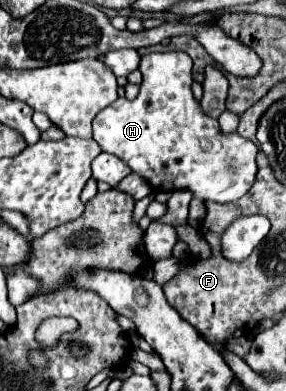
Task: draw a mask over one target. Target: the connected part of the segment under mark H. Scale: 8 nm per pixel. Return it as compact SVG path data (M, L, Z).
M153 52L141 58L139 72L143 74L139 96L129 102L117 98L107 110L101 110L93 120L93 138L99 146L121 158L133 172L143 176L157 192L191 190L203 202L233 202L241 198L255 182L257 146L239 134L221 134L219 122L203 114L191 92L193 60L185 52Z

